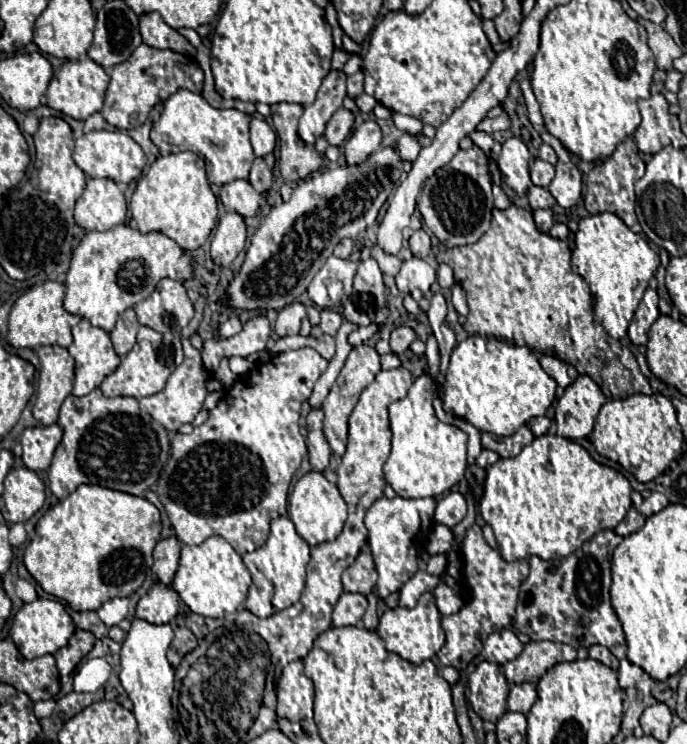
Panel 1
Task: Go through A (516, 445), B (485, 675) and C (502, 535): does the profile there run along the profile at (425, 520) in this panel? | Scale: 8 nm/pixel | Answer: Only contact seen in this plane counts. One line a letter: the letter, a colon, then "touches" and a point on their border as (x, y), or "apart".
A: apart
B: apart
C: apart

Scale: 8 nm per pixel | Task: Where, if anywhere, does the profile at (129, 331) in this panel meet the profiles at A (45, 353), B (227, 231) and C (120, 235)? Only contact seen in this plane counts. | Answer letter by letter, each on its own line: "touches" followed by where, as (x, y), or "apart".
A: apart
B: apart
C: touches (119, 316)

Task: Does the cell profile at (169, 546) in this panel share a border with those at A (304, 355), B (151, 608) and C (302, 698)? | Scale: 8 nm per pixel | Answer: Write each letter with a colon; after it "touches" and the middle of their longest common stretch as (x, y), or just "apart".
A: touches (177, 538)
B: touches (162, 582)
C: apart

